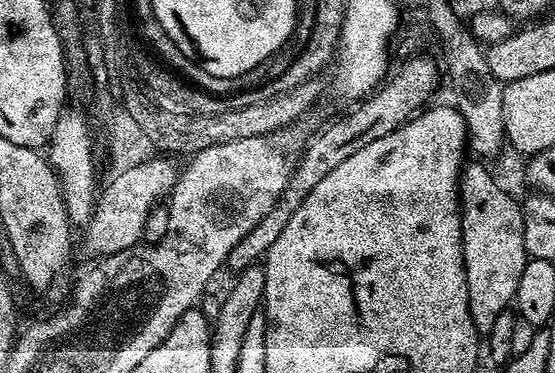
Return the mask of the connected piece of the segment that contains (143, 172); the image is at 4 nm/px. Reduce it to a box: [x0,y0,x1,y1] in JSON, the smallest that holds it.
[84,158,177,258]

